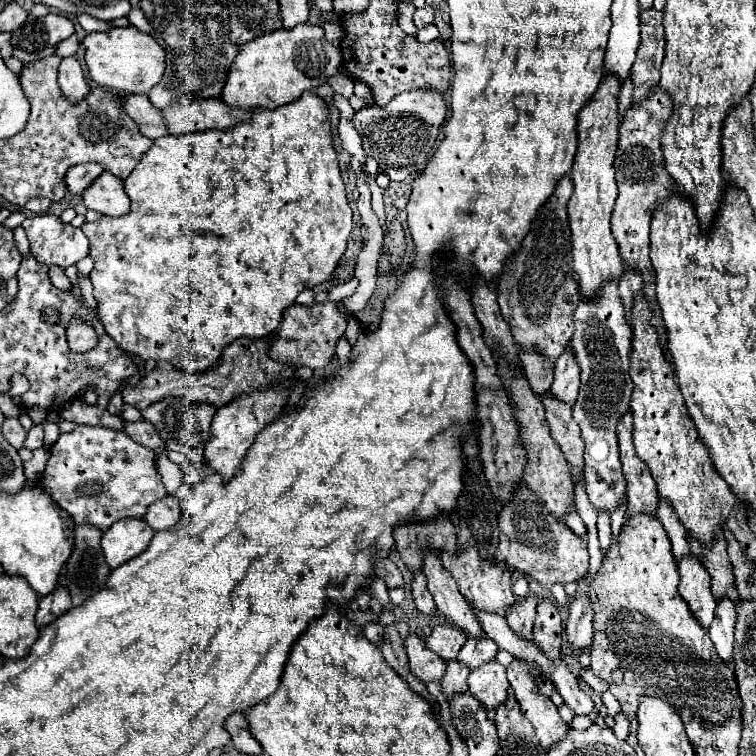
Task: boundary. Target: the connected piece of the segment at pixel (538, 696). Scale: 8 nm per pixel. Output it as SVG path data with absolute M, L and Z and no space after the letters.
M512 661L512 665L508 667L508 681L520 703L522 713L526 715L526 719L532 721L540 743L550 749L550 745L564 739L568 725L558 715L558 709L550 701L550 697L538 691L536 679L530 675L522 661Z

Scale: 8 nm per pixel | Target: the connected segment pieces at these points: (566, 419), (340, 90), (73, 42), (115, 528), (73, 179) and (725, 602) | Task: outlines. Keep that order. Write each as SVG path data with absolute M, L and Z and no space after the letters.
M552 395L542 397L542 403L546 407L546 419L550 423L550 433L560 451L566 457L566 463L570 465L570 473L574 477L574 483L578 483L578 477L584 469L584 443L580 437L578 423L572 419L572 407L560 401L554 401Z
M334 75L330 81L328 81L330 85L332 85L332 89L334 89L334 93L338 93L338 95L342 95L342 97L350 97L354 91L354 83L352 83L352 79L348 79L348 77L342 77L342 75Z
M72 35L72 37L64 39L64 41L60 41L55 54L60 55L60 57L66 57L66 55L74 55L76 51L78 51L78 37Z
M122 519L114 523L102 535L102 551L106 563L110 565L110 569L120 567L122 563L140 555L148 547L152 537L154 531L146 525L144 519Z
M82 163L82 165L72 167L72 169L66 173L68 193L80 195L102 171L104 171L104 167L98 165L98 163Z
M728 597L718 599L716 611L714 611L714 621L712 621L708 633L710 633L710 639L712 639L720 657L732 657L734 621L736 621L734 603Z

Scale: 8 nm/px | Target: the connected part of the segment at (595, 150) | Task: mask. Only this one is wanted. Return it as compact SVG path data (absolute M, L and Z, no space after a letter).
M614 77L600 81L594 97L578 113L578 151L572 165L574 191L568 199L568 223L572 231L572 253L574 253L574 277L580 285L580 293L592 299L598 289L610 281L620 279L624 271L618 243L610 229L610 213L616 201L616 179L614 179L614 155L618 147L618 95L620 85Z

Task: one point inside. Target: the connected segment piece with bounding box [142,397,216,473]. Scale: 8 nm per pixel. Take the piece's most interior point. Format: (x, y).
(184, 426)

